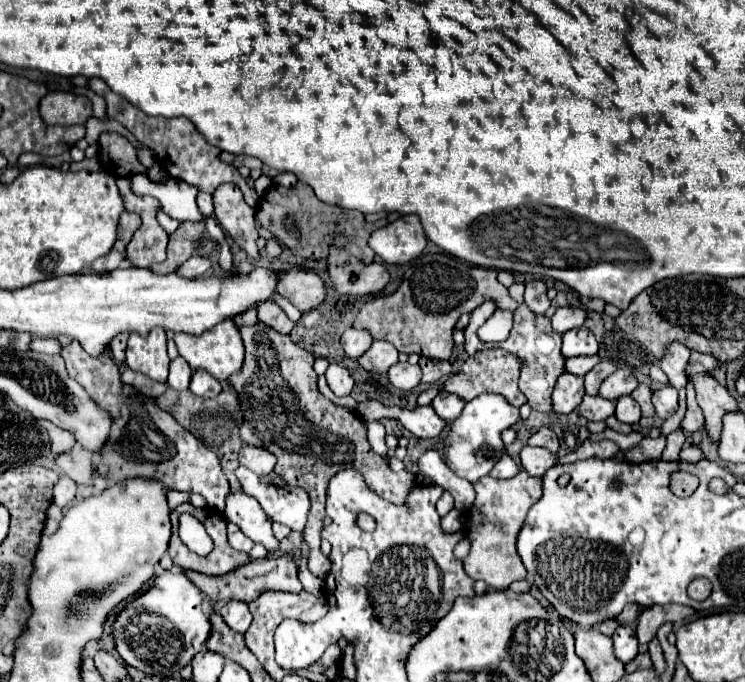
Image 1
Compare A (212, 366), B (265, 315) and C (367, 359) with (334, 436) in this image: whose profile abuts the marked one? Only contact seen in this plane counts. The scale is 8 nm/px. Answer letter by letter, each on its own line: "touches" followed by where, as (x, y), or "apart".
A: touches (244, 355)
B: touches (272, 328)
C: apart

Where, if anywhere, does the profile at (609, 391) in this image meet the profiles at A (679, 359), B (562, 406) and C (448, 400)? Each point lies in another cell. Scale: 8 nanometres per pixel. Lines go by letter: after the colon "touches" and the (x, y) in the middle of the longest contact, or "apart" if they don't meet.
A: apart
B: apart
C: apart

